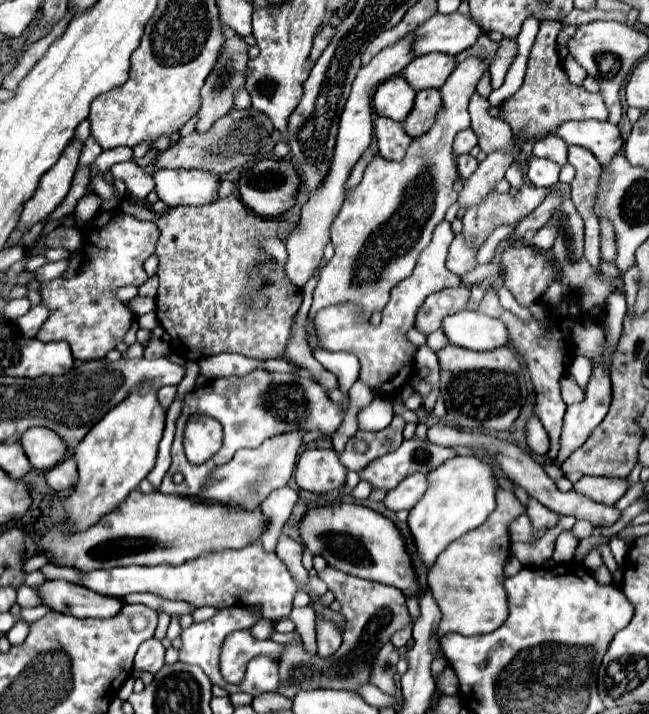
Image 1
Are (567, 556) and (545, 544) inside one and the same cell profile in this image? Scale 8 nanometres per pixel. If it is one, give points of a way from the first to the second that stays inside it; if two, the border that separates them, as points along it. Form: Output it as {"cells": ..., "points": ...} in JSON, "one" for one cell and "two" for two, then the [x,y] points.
{"cells":"two","points":[[552,559],[554,547],[557,538],[559,537],[559,534],[561,534],[561,532],[564,532],[565,530],[570,530]]}

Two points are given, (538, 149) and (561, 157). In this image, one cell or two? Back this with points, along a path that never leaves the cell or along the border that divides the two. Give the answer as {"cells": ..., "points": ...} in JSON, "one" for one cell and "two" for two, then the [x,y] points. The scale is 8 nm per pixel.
{"cells":"one","points":[[550,150]]}

